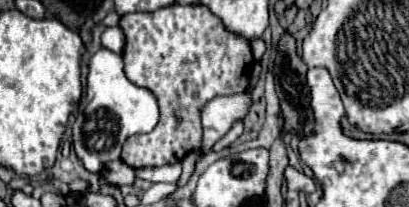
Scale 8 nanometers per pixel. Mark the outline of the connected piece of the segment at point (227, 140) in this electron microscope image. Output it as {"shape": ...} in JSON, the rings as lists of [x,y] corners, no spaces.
{"shape":[[[238,121],[225,136],[213,146],[212,152],[218,152],[230,146],[235,140],[239,138],[243,131],[243,121]]]}

